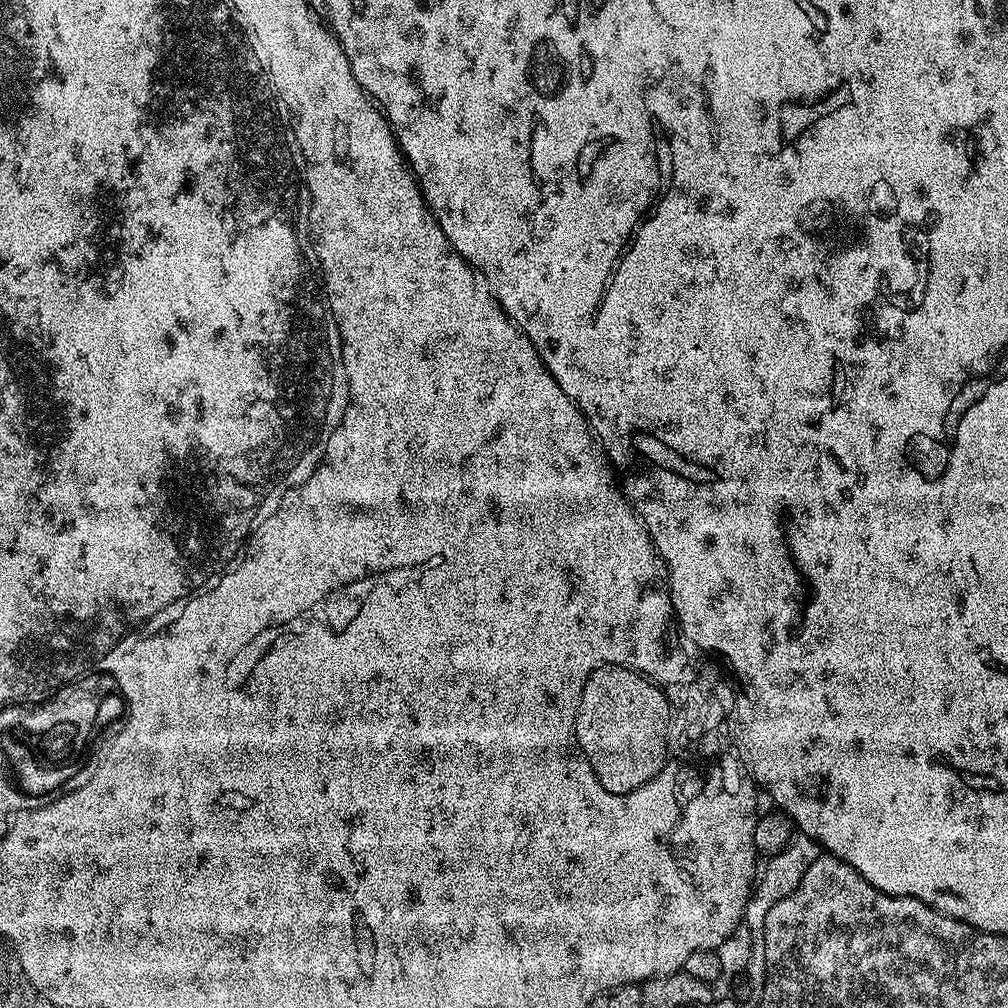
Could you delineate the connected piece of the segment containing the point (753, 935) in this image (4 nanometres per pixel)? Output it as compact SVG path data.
M803 834L793 835L791 842L786 846L786 850L782 850L778 854L767 857L768 864L759 869L758 879L755 881L751 896L748 897L748 905L744 911L742 921L743 927L748 927L748 936L752 939L752 953L748 956L748 969L746 975L753 982L763 981L766 975L764 967L764 923L766 922L766 914L770 914L770 910L774 910L774 906L778 902L782 902L782 898L786 898L786 894L794 894L794 890L798 886L798 882L802 882L802 874L806 874L806 870L810 870L810 862L814 862L822 855L822 849L816 841Z

